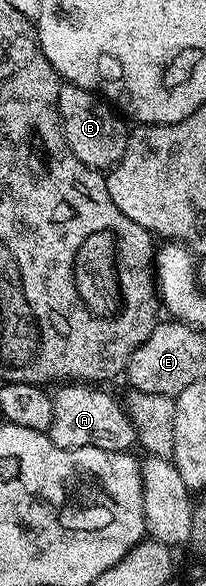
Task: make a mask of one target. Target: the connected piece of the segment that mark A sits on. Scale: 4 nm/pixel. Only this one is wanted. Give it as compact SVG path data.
M65 382L58 388L61 389L59 389L58 392L54 391L52 393L53 413L51 414L51 426L47 433L49 440L55 442L55 446L59 446L60 448L98 448L99 450L111 450L112 452L128 452L134 447L132 444L136 445L138 443L137 430L133 427L133 419L129 416L124 403L122 403L120 399L116 400L111 393L104 392L104 390L101 389L104 387L94 386L89 382Z

